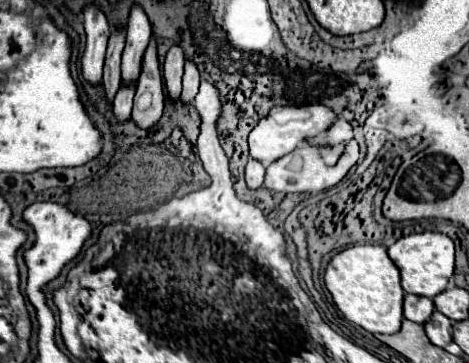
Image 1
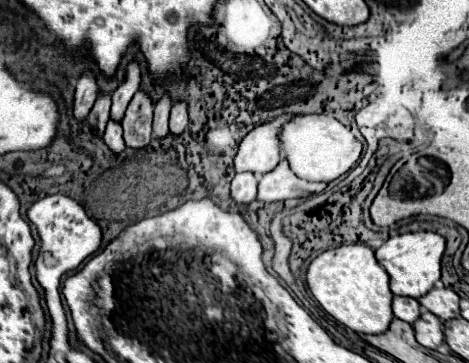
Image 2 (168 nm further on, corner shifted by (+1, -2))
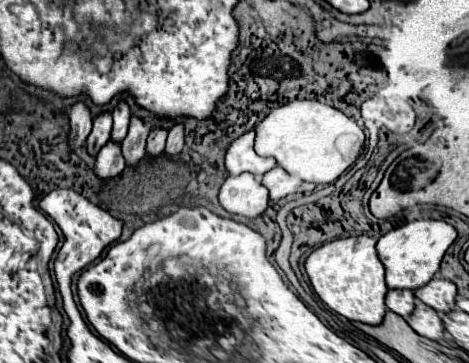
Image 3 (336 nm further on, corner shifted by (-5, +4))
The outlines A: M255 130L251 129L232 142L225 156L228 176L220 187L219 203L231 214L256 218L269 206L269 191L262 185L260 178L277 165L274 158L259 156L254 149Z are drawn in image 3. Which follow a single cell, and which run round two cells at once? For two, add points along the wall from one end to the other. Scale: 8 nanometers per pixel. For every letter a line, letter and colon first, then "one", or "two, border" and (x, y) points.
A: two, border (228, 174), (235, 175), (243, 171), (249, 171), (259, 178)

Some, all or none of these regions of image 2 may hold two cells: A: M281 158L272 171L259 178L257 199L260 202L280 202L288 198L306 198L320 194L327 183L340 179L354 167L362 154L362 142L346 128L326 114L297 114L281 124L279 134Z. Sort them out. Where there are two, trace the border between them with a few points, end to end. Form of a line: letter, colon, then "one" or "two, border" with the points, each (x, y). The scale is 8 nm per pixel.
A: two, border (281, 158), (302, 179), (326, 183)

